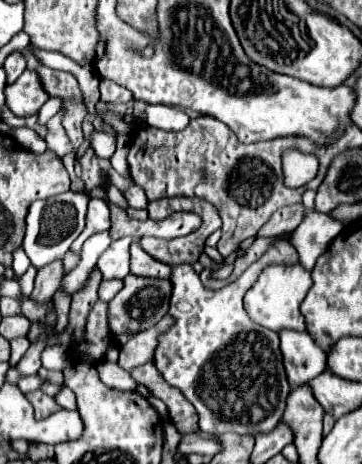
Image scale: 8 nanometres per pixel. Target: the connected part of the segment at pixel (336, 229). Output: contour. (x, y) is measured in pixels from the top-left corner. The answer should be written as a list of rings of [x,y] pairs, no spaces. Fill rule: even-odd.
[[[308,213],[298,231],[292,233],[290,243],[300,255],[300,263],[306,269],[312,269],[316,259],[326,251],[326,247],[334,241],[334,237],[342,231],[342,223],[334,221],[324,213]]]

